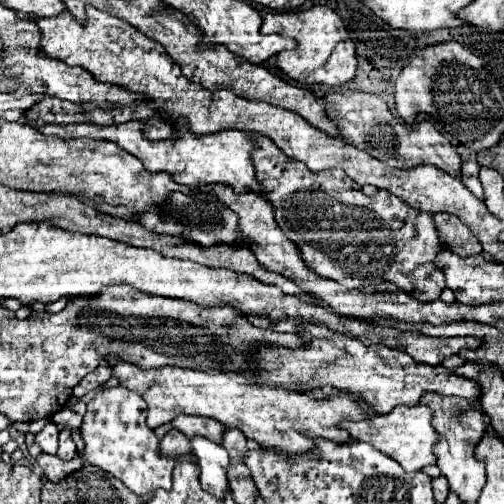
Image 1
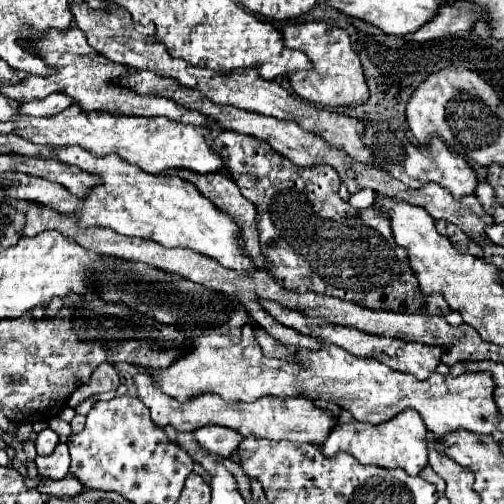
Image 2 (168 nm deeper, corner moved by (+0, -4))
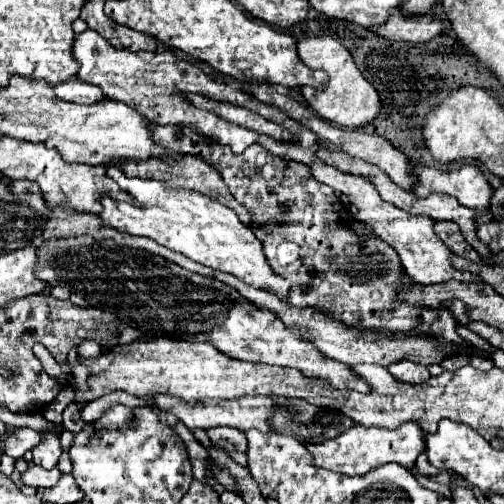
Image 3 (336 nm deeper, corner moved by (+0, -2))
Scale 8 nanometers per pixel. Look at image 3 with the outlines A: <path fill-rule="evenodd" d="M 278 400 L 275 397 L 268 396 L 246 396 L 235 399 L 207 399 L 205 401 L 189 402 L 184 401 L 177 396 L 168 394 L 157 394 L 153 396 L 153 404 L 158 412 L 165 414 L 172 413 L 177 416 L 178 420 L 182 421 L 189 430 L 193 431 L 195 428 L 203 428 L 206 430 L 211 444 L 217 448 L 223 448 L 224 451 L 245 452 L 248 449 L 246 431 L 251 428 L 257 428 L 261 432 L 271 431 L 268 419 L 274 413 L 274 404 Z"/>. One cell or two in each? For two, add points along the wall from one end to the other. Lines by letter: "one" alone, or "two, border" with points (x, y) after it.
A: two, border (206, 430), (210, 427), (228, 426), (236, 427), (245, 432)

